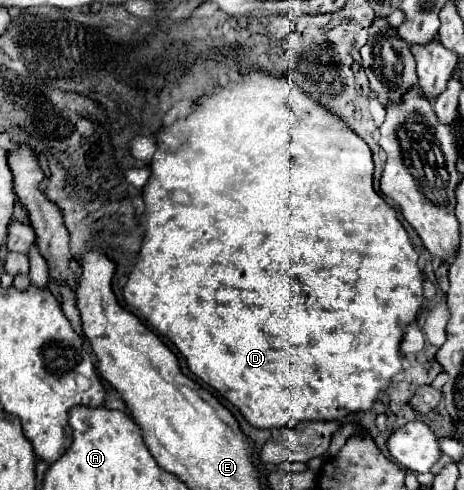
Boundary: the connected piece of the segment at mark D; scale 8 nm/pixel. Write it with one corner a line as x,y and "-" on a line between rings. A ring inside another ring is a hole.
250,72
242,78
240,84
232,82
230,86
204,96
202,100
198,100
198,108
184,120
174,122
170,128
158,132
158,146
160,150
154,154
152,162
150,162
150,170
152,176
148,180
148,184
144,186
144,202
146,202
146,214
144,214
144,226
146,226
146,236
144,236
144,244
140,250
142,260
134,266
134,270
128,276
128,282
122,290
124,294
124,302
130,306
134,306
138,312
142,312
142,316
160,332
164,334
168,340
172,340
172,344
180,350
180,354
188,360
188,368
194,376
198,376
204,384
212,386
216,392
220,392
230,404
234,404
240,414
246,418
248,424
256,426
256,428
290,428
290,426
298,426
302,422
310,422
310,420
338,420
338,418
346,418
348,414
356,414
356,412
366,412
370,410
376,402
378,396
386,392
386,388
392,382
392,376
402,372
402,362
404,362
404,354
400,352
400,344
402,344
402,336
404,336
404,328
410,326
424,302
422,296
422,270
418,266
418,252
414,250
406,230
402,228
402,224
398,222
398,218
394,216
396,210
386,204
378,192
372,186
372,174
374,174
374,166
372,166
372,152
368,148
368,144
364,140
360,140
346,124
342,124
342,120
334,114
330,114
326,108
322,108
318,102
314,102
312,98
308,98
292,80
286,80
282,76
270,76
270,74
260,74
260,72

